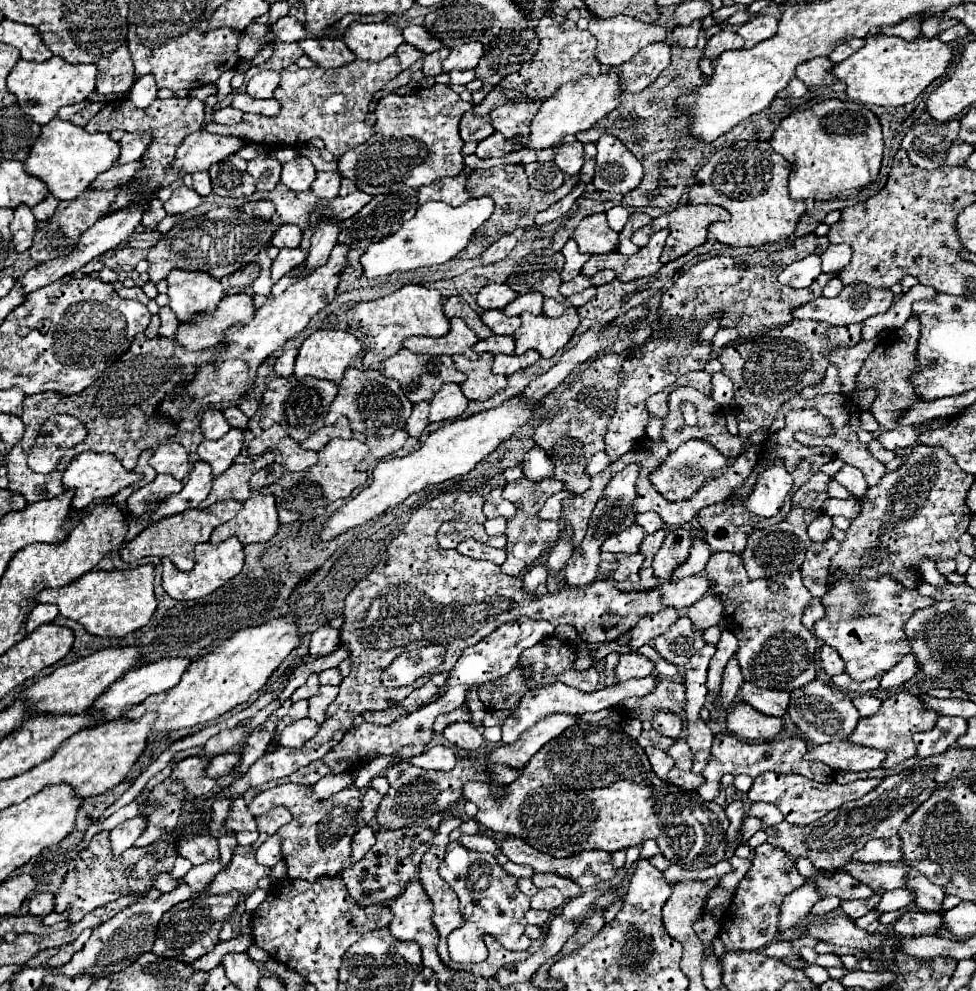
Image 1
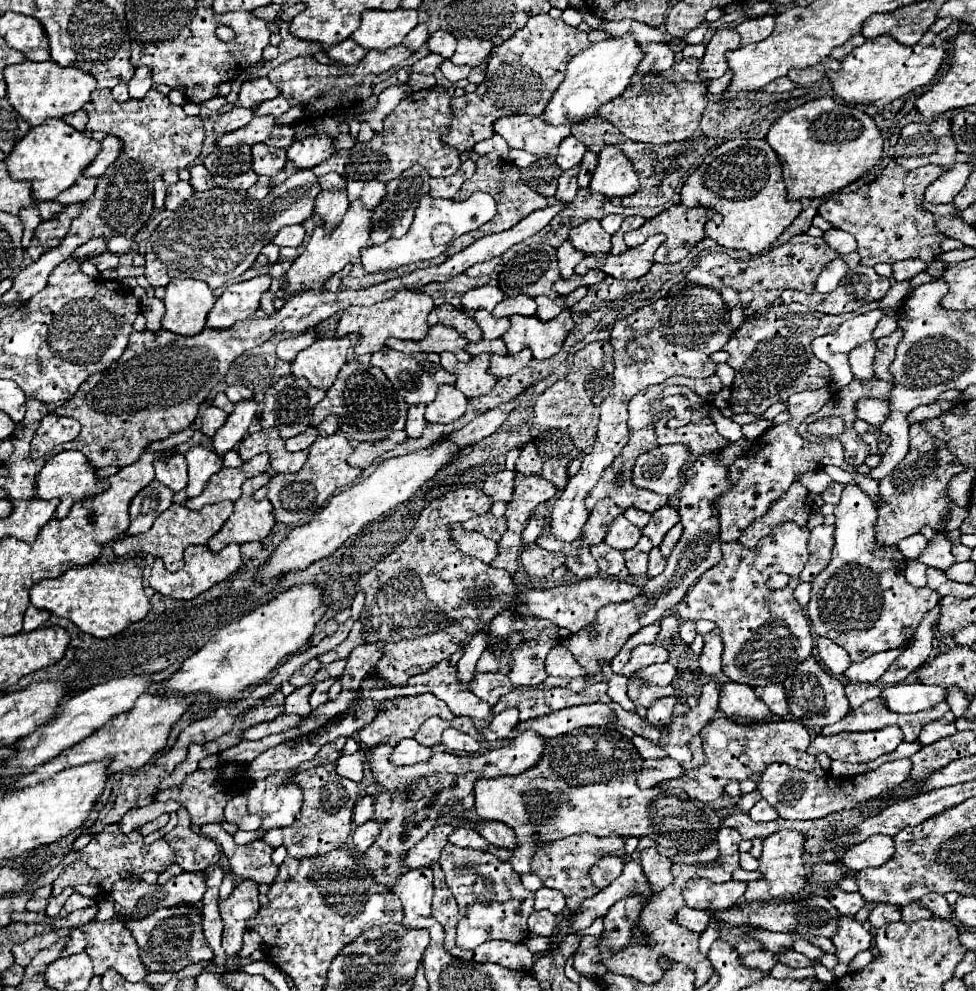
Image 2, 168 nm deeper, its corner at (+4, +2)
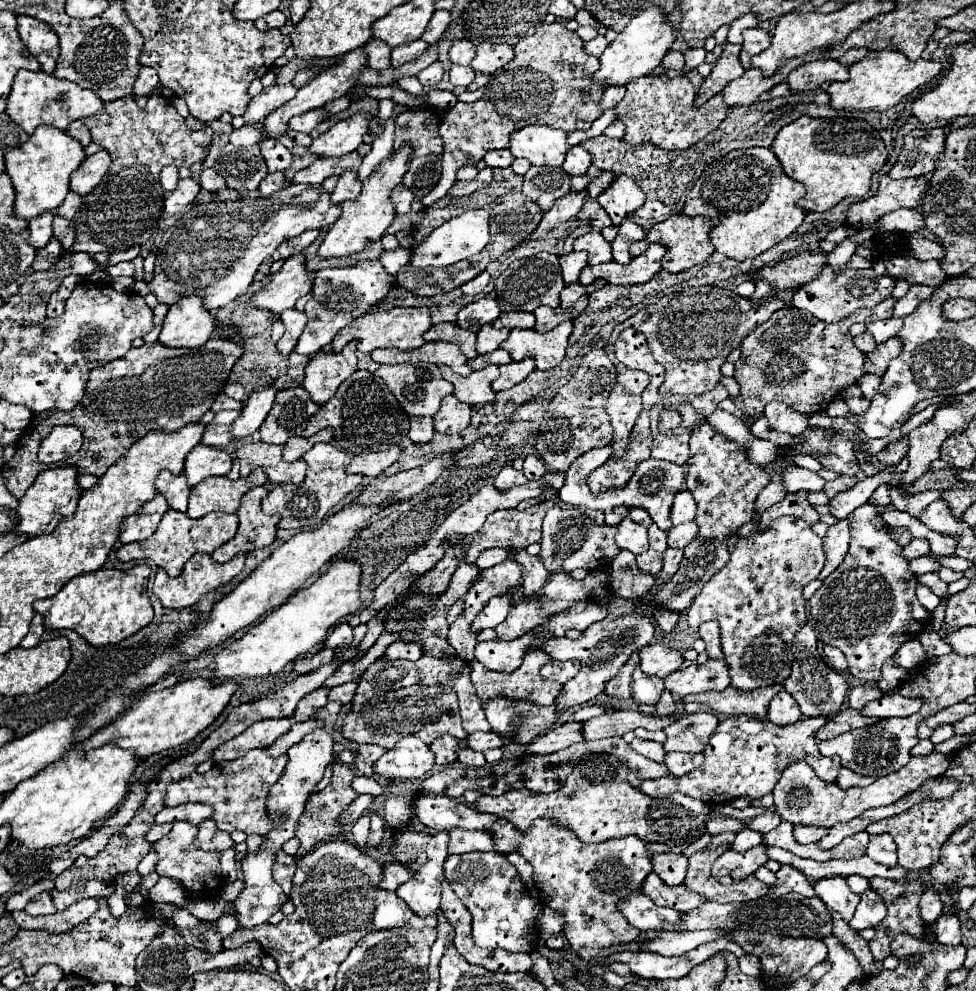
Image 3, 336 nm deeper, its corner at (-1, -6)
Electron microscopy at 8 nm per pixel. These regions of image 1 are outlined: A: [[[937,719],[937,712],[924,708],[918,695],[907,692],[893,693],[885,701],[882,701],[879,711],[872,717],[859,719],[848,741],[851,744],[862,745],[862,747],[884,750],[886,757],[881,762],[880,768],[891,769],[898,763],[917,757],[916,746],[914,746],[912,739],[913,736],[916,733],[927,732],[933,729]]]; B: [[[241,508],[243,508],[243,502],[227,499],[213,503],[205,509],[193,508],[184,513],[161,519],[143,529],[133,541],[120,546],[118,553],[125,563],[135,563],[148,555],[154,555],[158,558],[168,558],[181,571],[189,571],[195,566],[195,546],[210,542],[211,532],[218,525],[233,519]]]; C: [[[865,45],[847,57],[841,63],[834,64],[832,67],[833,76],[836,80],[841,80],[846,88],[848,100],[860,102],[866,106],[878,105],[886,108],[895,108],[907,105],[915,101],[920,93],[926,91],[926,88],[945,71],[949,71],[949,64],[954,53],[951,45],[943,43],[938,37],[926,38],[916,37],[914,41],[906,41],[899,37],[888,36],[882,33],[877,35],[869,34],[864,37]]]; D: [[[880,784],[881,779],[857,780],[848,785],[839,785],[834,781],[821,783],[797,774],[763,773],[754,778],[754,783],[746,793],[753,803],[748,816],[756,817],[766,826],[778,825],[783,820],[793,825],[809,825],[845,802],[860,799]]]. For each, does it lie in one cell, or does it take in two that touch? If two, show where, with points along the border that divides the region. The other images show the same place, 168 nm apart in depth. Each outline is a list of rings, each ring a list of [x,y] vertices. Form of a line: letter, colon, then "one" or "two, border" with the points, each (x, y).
A: one
B: one
C: one
D: two, border (753, 803), (769, 802), (779, 809), (784, 819)

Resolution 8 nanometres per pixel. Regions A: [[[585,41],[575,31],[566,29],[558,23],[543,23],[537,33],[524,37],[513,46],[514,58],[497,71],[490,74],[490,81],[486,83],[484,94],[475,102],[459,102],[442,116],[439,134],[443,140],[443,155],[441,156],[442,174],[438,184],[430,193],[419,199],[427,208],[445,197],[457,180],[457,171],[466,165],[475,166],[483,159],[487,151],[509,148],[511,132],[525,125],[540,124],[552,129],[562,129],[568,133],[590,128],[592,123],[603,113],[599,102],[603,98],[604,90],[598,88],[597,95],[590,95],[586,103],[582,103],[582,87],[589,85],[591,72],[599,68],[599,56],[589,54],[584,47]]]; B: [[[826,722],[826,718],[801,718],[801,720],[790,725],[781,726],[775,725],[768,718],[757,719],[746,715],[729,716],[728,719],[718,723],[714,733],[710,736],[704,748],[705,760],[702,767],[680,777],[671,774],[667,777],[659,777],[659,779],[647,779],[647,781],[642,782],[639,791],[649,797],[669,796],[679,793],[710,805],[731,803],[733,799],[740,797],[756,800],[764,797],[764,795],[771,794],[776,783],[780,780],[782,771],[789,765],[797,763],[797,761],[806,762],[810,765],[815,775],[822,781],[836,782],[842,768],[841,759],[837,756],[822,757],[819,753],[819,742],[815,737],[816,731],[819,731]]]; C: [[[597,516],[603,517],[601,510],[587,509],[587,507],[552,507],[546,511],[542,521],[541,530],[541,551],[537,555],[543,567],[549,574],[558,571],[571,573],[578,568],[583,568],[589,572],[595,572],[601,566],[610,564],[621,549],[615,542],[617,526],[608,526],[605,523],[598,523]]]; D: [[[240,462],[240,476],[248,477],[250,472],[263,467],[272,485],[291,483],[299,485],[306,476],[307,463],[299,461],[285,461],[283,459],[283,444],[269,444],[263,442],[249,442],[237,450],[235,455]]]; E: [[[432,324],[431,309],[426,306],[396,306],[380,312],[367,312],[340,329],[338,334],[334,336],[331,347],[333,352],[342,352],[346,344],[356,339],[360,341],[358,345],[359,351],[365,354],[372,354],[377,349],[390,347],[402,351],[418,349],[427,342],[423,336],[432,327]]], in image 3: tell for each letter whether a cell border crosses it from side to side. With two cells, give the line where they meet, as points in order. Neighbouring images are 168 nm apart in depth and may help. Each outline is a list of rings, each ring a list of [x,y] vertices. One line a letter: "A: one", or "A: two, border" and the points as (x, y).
A: one
B: one
C: one
D: one
E: one

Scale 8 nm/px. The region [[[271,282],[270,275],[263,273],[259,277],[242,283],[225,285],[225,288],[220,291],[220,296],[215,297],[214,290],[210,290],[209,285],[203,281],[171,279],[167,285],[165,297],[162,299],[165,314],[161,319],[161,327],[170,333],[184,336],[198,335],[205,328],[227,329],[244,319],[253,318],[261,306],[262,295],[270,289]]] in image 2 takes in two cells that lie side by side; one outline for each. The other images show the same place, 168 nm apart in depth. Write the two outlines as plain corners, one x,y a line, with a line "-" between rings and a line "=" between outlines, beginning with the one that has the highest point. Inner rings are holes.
263,273
242,283
225,285
206,319
206,328
227,329
244,319
253,318
261,306
262,295
270,289
271,282
270,275
=
171,279
162,299
165,314
162,329
176,335
198,335
206,328
206,319
216,302
214,290
203,281

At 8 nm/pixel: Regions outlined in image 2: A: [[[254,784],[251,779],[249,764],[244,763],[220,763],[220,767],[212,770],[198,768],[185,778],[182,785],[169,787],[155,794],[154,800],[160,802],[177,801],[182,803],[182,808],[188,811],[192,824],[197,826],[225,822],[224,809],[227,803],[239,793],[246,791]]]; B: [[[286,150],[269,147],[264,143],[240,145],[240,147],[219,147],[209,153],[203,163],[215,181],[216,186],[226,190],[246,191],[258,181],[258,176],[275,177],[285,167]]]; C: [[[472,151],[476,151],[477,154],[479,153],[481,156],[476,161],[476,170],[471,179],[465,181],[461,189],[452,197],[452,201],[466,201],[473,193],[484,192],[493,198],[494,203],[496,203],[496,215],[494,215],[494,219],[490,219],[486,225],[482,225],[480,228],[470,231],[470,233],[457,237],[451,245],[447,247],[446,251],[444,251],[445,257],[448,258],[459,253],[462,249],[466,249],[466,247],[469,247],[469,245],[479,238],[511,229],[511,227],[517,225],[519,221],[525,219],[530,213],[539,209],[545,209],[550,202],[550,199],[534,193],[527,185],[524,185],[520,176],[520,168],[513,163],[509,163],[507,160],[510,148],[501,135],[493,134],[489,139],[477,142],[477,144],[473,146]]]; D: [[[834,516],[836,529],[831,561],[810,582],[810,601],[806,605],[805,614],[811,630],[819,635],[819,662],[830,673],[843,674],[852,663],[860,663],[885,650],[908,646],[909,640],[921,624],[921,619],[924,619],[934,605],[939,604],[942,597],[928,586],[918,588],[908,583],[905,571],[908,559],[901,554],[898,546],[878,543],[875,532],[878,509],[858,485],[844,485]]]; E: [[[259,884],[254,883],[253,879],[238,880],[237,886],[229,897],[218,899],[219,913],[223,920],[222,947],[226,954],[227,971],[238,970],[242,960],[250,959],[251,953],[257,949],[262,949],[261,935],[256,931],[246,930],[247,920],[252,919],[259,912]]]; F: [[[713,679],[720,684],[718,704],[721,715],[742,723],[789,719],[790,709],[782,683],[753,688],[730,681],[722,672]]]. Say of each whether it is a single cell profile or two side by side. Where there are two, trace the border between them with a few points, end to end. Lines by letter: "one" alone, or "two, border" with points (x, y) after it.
A: one
B: two, border (252, 146), (252, 170), (257, 176)
C: two, border (481, 156), (494, 159), (506, 160)
D: two, border (819, 636), (825, 636), (838, 644), (852, 662)
E: two, border (246, 930), (242, 934), (242, 945), (238, 951), (238, 956), (241, 960)
F: two, border (755, 688), (756, 696), (765, 704), (775, 718)

